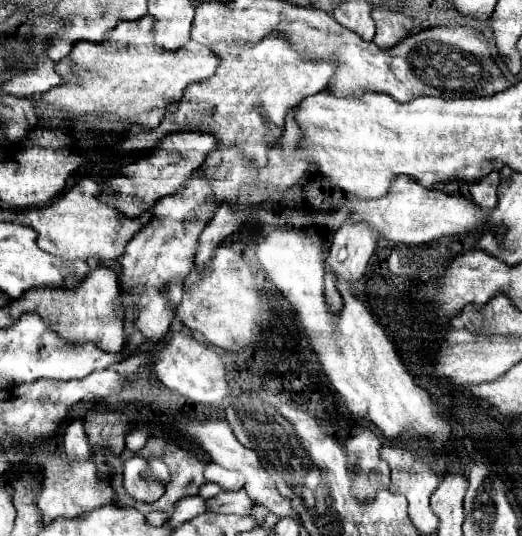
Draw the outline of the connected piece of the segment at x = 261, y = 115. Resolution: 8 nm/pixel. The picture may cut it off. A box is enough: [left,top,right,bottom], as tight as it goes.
[177,30,337,167]

